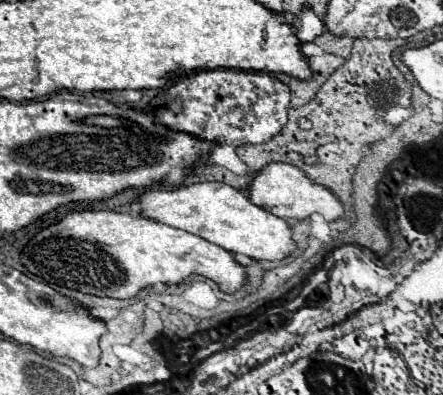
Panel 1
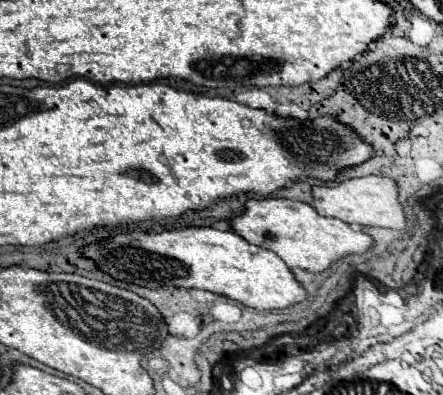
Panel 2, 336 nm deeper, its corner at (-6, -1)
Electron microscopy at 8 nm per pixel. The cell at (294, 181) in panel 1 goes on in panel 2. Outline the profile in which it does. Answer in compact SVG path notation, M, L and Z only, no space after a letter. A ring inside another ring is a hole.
M385 176L353 178L337 186L315 186L311 206L323 216L339 218L349 224L381 226L393 230L403 230L407 226L407 214L399 202L399 186L393 178L385 178Z

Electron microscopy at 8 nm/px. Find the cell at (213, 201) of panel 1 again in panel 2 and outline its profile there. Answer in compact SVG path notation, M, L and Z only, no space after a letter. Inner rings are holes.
M285 198L247 200L245 214L229 222L233 230L247 242L275 252L289 268L303 268L309 272L329 270L335 260L349 254L363 254L373 246L373 238L363 230L355 230L351 224L339 218L321 216L311 204Z

